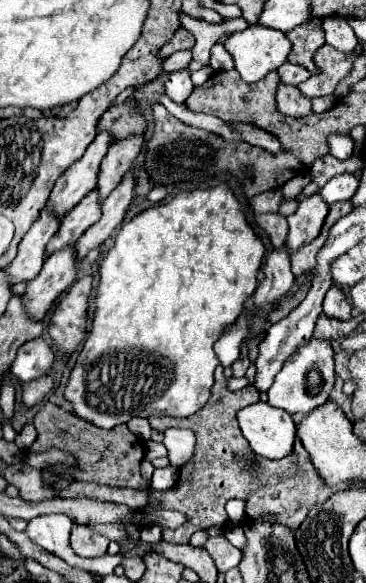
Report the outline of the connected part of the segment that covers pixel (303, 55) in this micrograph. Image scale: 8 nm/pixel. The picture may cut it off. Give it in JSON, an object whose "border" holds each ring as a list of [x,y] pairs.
{"border":[[[308,20],[300,26],[296,26],[294,30],[288,32],[290,40],[292,40],[292,56],[290,62],[292,64],[300,64],[304,68],[308,68],[310,72],[316,72],[314,68],[314,52],[324,44],[324,30],[322,30],[322,20]]]}

